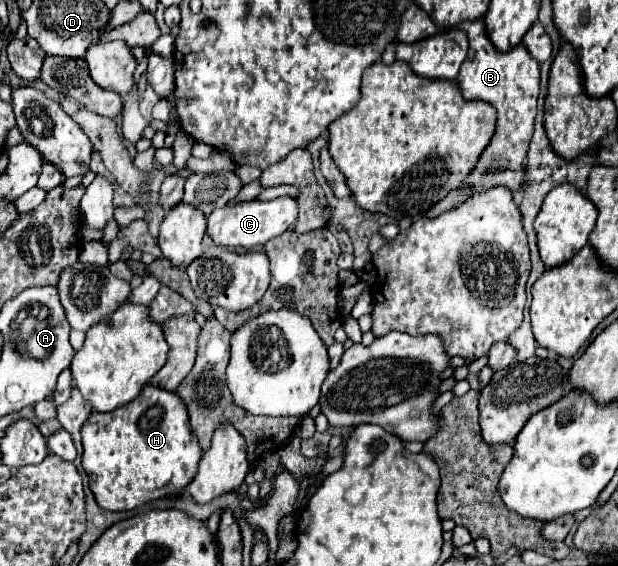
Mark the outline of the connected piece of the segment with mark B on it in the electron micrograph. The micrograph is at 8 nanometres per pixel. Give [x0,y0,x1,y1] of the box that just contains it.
[457,18,539,192]

